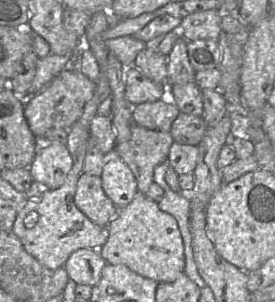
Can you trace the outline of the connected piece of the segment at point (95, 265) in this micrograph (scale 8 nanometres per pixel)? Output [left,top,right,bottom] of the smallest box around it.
[64,248,106,286]

